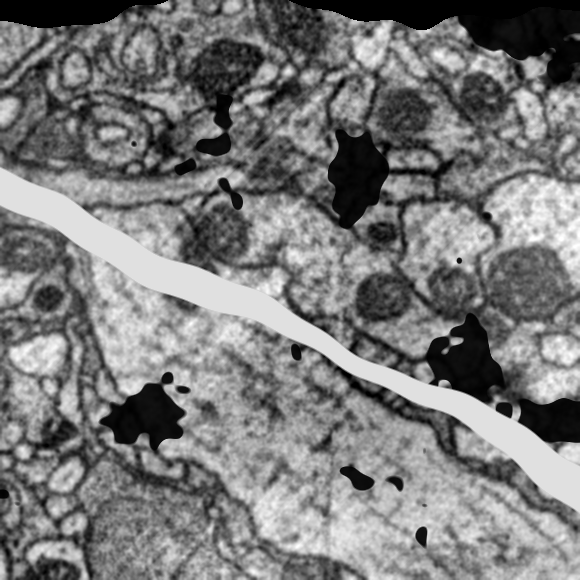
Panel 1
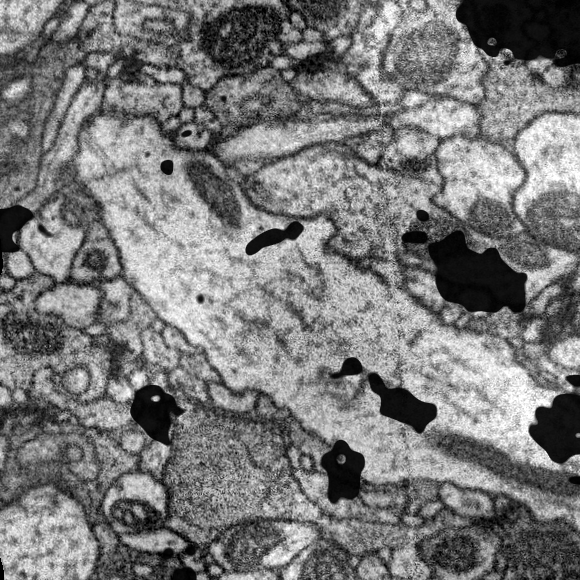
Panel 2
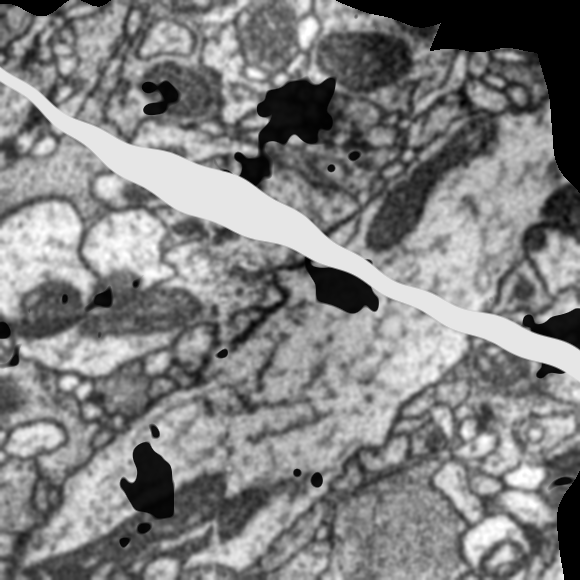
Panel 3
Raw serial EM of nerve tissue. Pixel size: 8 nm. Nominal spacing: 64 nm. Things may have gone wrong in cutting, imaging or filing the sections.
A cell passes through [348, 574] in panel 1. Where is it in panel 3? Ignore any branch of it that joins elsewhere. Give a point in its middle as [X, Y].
[163, 571]

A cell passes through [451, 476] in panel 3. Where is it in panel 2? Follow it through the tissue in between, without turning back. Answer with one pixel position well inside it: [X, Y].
[153, 459]

